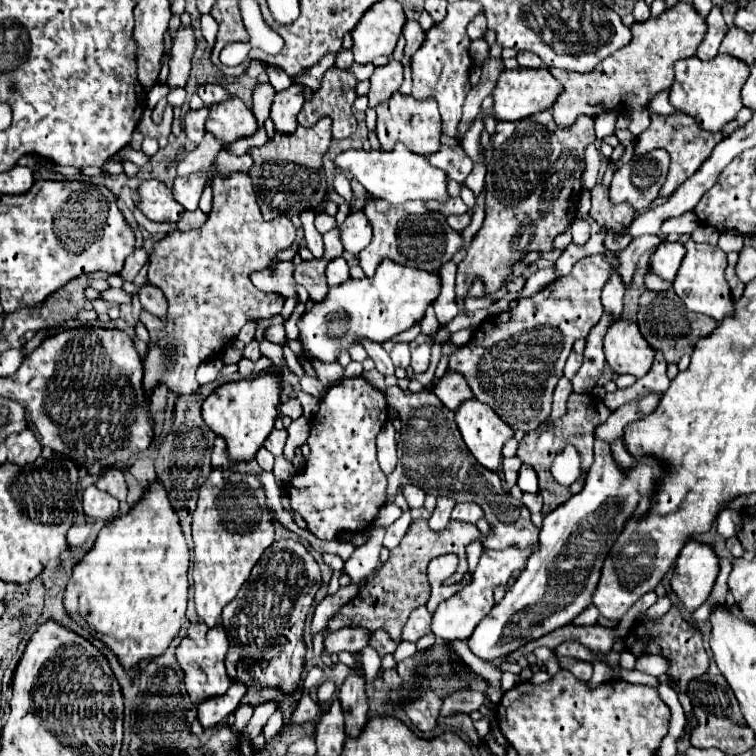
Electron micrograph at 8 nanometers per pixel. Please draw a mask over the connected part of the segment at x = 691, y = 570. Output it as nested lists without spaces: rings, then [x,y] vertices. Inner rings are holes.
[[[689,541],[673,569],[671,587],[687,611],[703,605],[719,575],[719,557],[711,545]]]

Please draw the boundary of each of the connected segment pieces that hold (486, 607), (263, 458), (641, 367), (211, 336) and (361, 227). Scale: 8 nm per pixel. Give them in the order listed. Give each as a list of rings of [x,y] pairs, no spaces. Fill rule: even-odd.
[[[539,545],[527,547],[527,549],[517,549],[517,547],[509,547],[503,551],[491,551],[491,549],[483,549],[479,565],[473,573],[473,581],[463,587],[463,591],[459,591],[455,597],[441,601],[437,611],[433,613],[433,623],[431,623],[431,631],[435,633],[435,637],[443,639],[443,641],[455,641],[455,639],[469,639],[473,629],[479,625],[479,621],[493,609],[493,589],[499,585],[505,585],[509,581],[509,577],[513,575],[515,569],[523,569],[529,555],[537,553]]]
[[[265,447],[259,449],[259,453],[257,453],[255,459],[257,459],[257,463],[259,463],[259,467],[261,467],[263,471],[271,471],[271,469],[273,469],[273,459],[275,459],[275,457],[273,457]]]
[[[623,319],[607,329],[603,349],[609,367],[619,375],[629,373],[635,377],[645,377],[655,359],[655,351],[639,333],[637,323]]]
[[[247,173],[231,175],[231,179],[215,177],[213,209],[205,225],[197,231],[169,233],[155,243],[149,259],[149,281],[163,289],[169,311],[167,325],[147,311],[141,313],[141,323],[151,335],[143,361],[147,395],[151,395],[155,383],[165,383],[179,395],[195,393],[199,383],[193,377],[205,359],[219,355],[249,319],[271,319],[281,313],[283,297],[259,291],[249,275],[267,269],[277,251],[289,247],[293,241],[295,227],[289,217],[279,215],[273,221],[263,221]]]
[[[363,211],[349,213],[347,221],[339,229],[341,229],[341,241],[345,245],[345,251],[353,255],[359,255],[371,243],[373,229]]]

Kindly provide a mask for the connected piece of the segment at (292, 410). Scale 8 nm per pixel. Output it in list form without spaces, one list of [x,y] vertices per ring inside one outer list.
[[[289,399],[289,401],[285,401],[281,405],[281,413],[289,415],[291,419],[299,419],[303,415],[303,407],[301,407],[301,403],[297,399]]]

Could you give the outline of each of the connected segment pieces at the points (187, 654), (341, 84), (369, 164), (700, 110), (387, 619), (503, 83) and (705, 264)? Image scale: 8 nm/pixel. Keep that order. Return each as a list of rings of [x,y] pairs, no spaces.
[[[195,623],[189,627],[187,635],[183,637],[183,641],[177,647],[177,663],[181,665],[183,673],[185,673],[185,687],[187,687],[187,695],[191,697],[191,703],[199,705],[205,699],[211,697],[219,697],[223,695],[229,685],[231,679],[227,679],[227,673],[223,671],[223,659],[227,653],[227,635],[223,631],[223,627],[207,627],[205,623]]]
[[[331,67],[325,71],[321,87],[313,91],[313,99],[305,101],[297,115],[299,125],[313,127],[321,117],[333,119],[333,139],[347,139],[355,127],[357,119],[351,111],[357,97],[355,85],[359,81],[349,71]]]
[[[403,145],[395,147],[395,151],[387,153],[387,151],[355,151],[349,149],[345,153],[341,153],[335,159],[337,167],[341,171],[351,173],[373,197],[377,199],[385,199],[393,205],[401,205],[405,201],[429,201],[435,199],[439,203],[445,203],[449,199],[447,193],[447,175],[445,171],[435,169],[427,157],[421,155],[411,155],[411,151],[407,151]]]
[[[717,55],[715,59],[701,61],[697,57],[681,59],[675,63],[675,83],[671,87],[671,105],[689,113],[699,127],[707,131],[721,131],[741,109],[741,87],[749,77],[749,65],[733,59],[731,55]]]
[[[415,521],[409,527],[403,541],[397,545],[397,549],[391,551],[389,559],[371,577],[371,583],[367,583],[367,587],[363,587],[363,591],[351,603],[347,603],[347,607],[339,609],[339,613],[331,617],[331,621],[327,623],[327,631],[339,631],[343,627],[363,627],[373,633],[377,629],[385,629],[395,643],[401,643],[401,631],[403,631],[403,625],[407,623],[409,613],[429,601],[429,591],[431,591],[427,581],[429,561],[439,555],[455,553],[459,557],[459,569],[451,577],[451,581],[457,583],[467,573],[465,547],[477,537],[479,537],[479,529],[475,525],[451,521],[447,529],[439,533],[431,533],[427,521]]]
[[[517,67],[511,71],[503,71],[503,77],[499,77],[499,83],[493,91],[495,113],[501,121],[519,121],[535,113],[541,113],[545,109],[551,109],[561,93],[563,93],[563,85],[545,67],[539,69]]]
[[[689,239],[685,243],[685,247],[687,247],[687,255],[685,255],[685,259],[677,271],[677,277],[673,281],[677,297],[687,305],[689,311],[697,311],[697,313],[709,315],[717,321],[723,321],[725,317],[729,317],[735,311],[731,289],[725,281],[725,267],[727,267],[725,253],[719,247],[699,245],[693,239]]]

